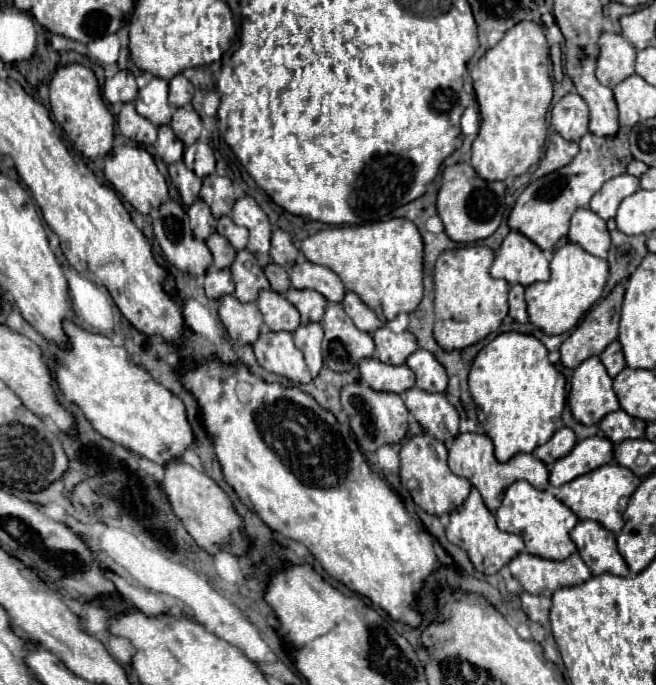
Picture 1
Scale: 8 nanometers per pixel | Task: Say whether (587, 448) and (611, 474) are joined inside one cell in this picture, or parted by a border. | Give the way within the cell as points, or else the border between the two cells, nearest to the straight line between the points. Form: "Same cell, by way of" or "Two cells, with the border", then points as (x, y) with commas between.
Two cells, with the border (550, 486), (561, 487), (572, 481), (572, 479), (580, 477), (580, 475), (585, 475), (602, 465), (614, 462)

